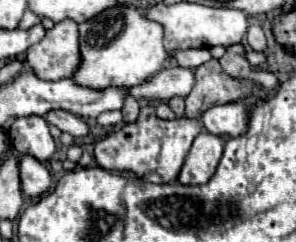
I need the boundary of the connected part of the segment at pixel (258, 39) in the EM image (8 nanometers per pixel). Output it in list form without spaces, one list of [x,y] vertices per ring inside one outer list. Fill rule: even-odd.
[[[250,26],[246,40],[248,40],[248,46],[254,48],[254,50],[266,50],[268,48],[266,36],[264,36],[264,32],[262,32],[260,26]]]

